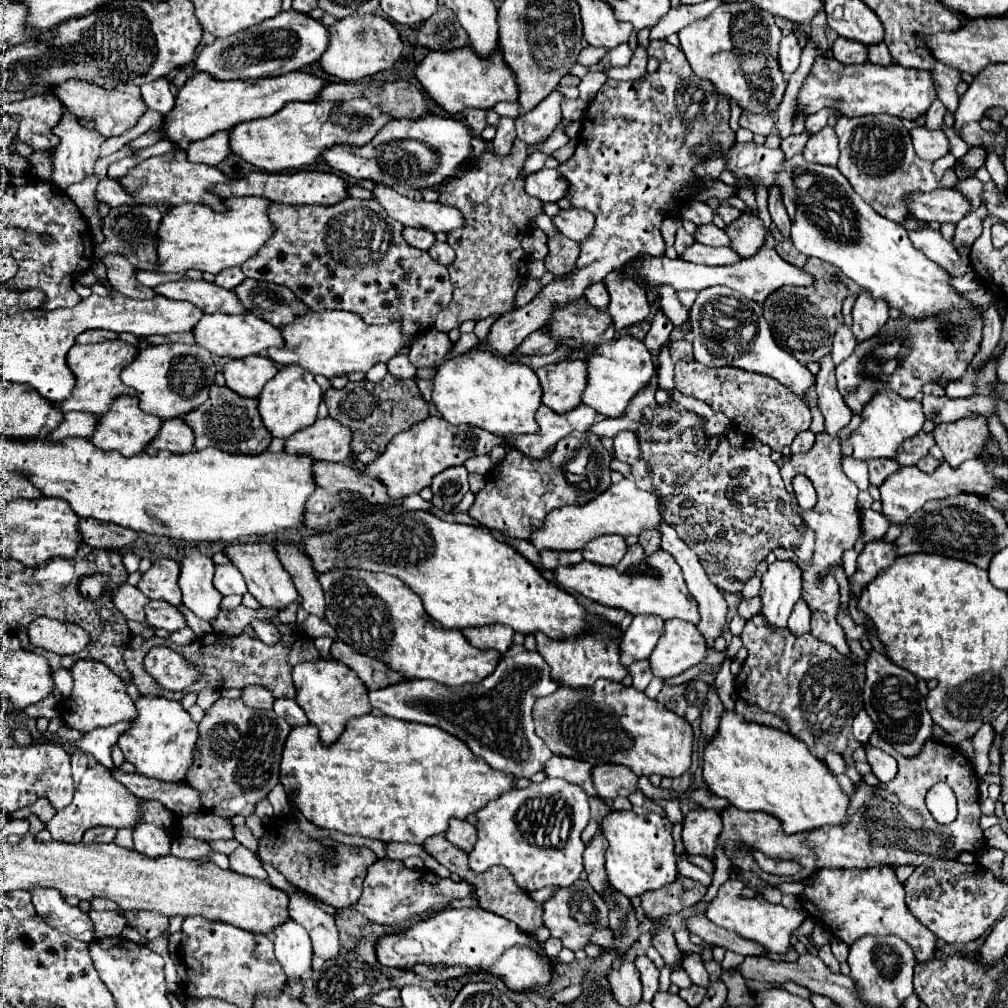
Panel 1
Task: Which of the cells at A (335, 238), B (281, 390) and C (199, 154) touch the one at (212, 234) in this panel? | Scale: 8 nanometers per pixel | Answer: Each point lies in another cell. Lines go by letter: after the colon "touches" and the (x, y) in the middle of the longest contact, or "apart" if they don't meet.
A: touches (268, 240)
B: apart
C: apart

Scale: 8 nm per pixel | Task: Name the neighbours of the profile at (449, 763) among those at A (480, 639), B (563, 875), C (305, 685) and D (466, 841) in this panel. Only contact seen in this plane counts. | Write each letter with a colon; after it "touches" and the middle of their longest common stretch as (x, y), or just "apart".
A: apart
B: touches (495, 799)
C: touches (340, 736)
D: touches (452, 818)

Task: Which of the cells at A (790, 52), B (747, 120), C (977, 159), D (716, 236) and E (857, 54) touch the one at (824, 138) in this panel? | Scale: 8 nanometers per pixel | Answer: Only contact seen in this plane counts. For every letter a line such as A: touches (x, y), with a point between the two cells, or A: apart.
A: apart
B: apart
C: apart
D: apart
E: apart

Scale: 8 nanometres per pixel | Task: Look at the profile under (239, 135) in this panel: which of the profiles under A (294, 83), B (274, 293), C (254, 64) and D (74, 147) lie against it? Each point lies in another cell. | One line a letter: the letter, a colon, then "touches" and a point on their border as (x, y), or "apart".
A: touches (274, 112)
B: apart
C: apart
D: apart

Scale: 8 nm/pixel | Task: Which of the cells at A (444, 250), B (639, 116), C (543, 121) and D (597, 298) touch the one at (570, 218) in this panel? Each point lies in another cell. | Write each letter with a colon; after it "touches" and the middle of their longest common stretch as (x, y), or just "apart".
A: apart
B: touches (594, 224)
C: apart
D: apart

